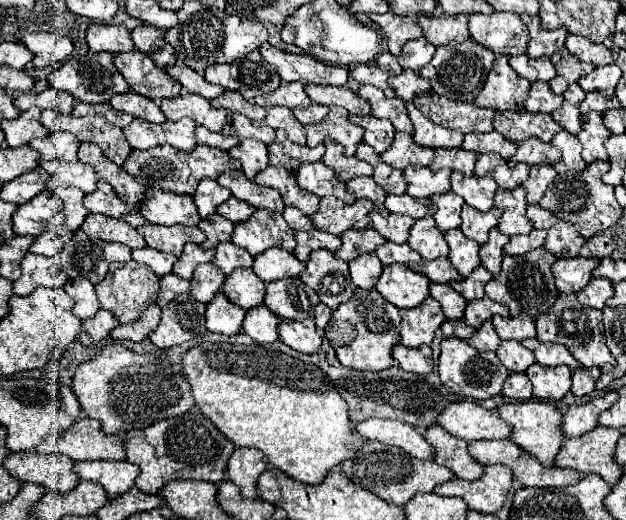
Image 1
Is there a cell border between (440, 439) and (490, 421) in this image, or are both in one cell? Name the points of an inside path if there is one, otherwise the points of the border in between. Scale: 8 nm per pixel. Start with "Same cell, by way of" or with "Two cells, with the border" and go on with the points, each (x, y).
Two cells, with the border (437, 423), (452, 436), (467, 440), (469, 443)

